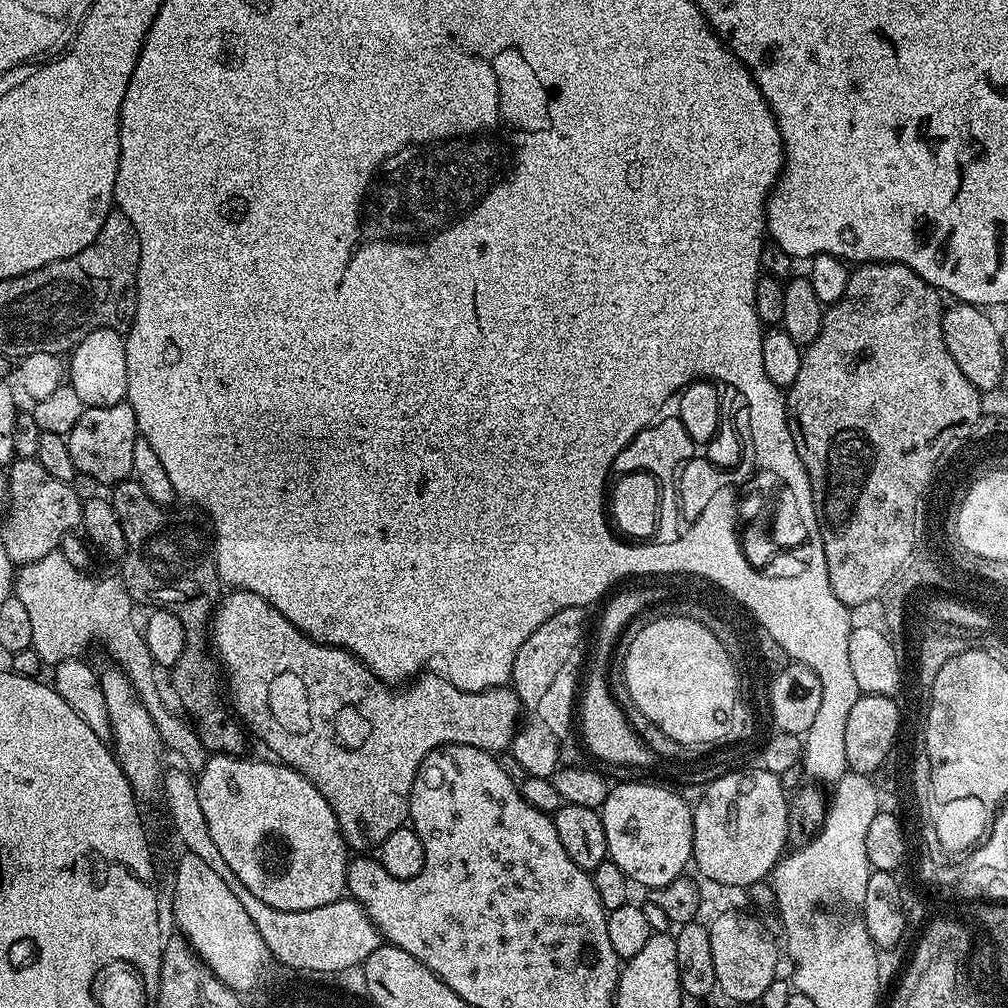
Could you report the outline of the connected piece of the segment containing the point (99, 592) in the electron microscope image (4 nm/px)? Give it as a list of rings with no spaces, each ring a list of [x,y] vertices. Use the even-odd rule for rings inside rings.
[[[57,550],[38,558],[29,564],[19,565],[14,576],[14,594],[18,602],[28,611],[32,630],[32,648],[38,654],[41,665],[55,666],[72,657],[80,658],[84,651],[91,646],[95,640],[102,640],[113,656],[120,671],[127,674],[137,692],[147,694],[156,688],[156,680],[152,677],[154,665],[148,647],[144,645],[141,625],[136,624],[132,617],[133,593],[128,591],[123,579],[112,576],[87,576],[80,568],[75,568],[66,557],[63,551]]]

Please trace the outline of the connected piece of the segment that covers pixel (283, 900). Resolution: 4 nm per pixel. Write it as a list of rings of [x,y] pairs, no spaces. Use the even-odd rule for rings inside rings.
[[[244,754],[238,756],[209,755],[207,757],[209,760],[205,762],[200,776],[195,777],[199,805],[202,806],[202,813],[206,816],[206,824],[210,828],[210,835],[214,838],[219,853],[226,858],[230,870],[234,870],[238,876],[238,882],[242,882],[242,886],[246,886],[246,890],[250,890],[250,894],[262,898],[262,902],[266,902],[266,906],[274,906],[278,910],[314,910],[318,906],[326,906],[330,902],[341,899],[346,892],[346,874],[348,873],[350,852],[346,847],[344,833],[338,826],[338,818],[334,814],[330,802],[326,802],[326,798],[322,798],[322,794],[318,794],[316,787],[307,778],[289,768],[288,765],[273,762],[271,759],[268,759],[269,761],[247,760],[246,757],[247,755]]]

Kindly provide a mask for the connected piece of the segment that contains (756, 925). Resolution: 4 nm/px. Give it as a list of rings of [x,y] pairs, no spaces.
[[[720,912],[708,924],[710,950],[714,957],[716,988],[724,991],[740,1004],[759,1002],[766,994],[766,986],[778,979],[776,967],[782,952],[776,949],[776,940],[756,916],[748,912]]]

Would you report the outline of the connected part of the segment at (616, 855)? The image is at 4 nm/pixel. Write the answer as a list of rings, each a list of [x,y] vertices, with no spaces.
[[[620,784],[611,789],[608,793],[608,797],[606,798],[606,802],[604,803],[603,808],[599,809],[600,817],[602,818],[602,826],[606,830],[606,846],[608,847],[608,859],[612,860],[616,865],[619,866],[621,870],[623,870],[629,881],[633,885],[641,884],[645,890],[651,890],[654,888],[661,888],[662,886],[666,886],[670,882],[674,882],[680,876],[685,875],[687,866],[689,867],[690,861],[692,860],[692,813],[694,808],[687,804],[680,797],[679,791],[671,790],[668,788],[663,788],[660,784]]]

